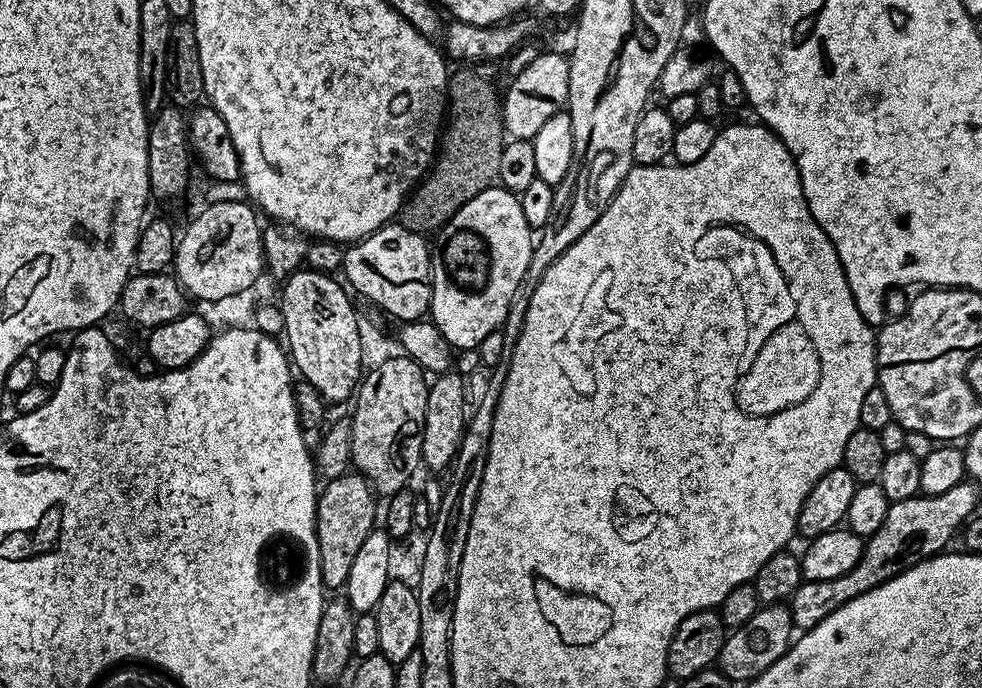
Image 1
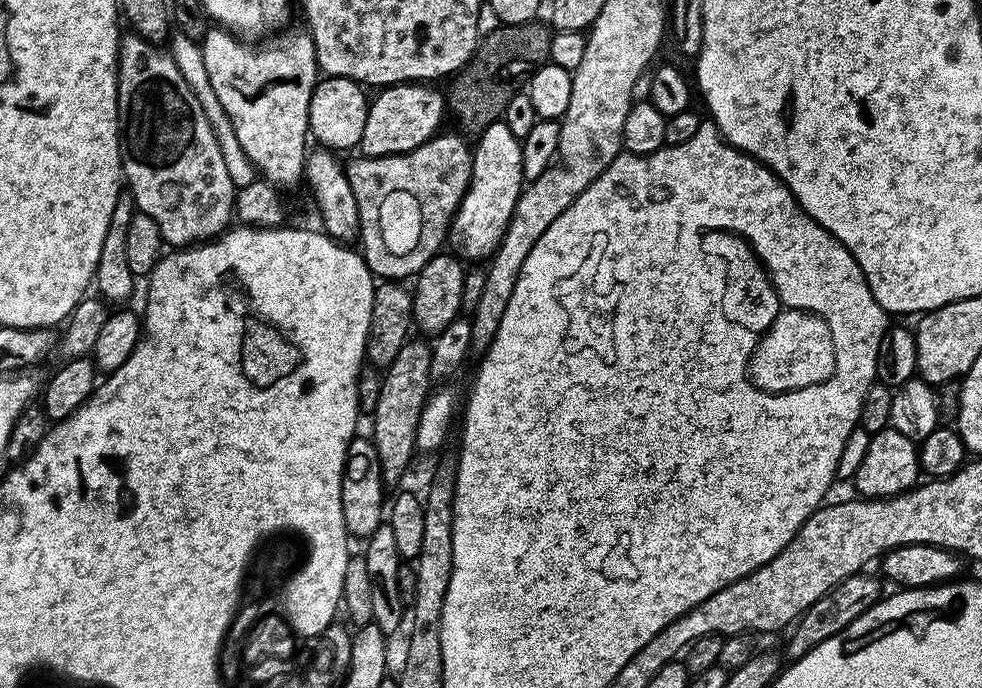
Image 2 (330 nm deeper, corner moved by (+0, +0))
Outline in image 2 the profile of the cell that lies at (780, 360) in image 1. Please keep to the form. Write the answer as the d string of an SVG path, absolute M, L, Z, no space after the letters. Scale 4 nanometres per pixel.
M784 308L757 341L748 360L748 376L763 392L793 392L824 382L833 374L836 364L833 332L824 318L813 312Z

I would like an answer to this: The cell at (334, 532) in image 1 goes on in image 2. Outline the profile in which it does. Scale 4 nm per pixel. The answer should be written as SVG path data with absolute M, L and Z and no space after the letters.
M408 339L402 350L398 350L398 358L394 358L394 362L390 362L383 369L377 406L370 415L370 439L378 450L380 470L384 475L385 485L388 486L400 481L404 472L413 463L412 455L417 455L418 422L434 388L434 381L430 376L432 344L427 339L424 340Z

